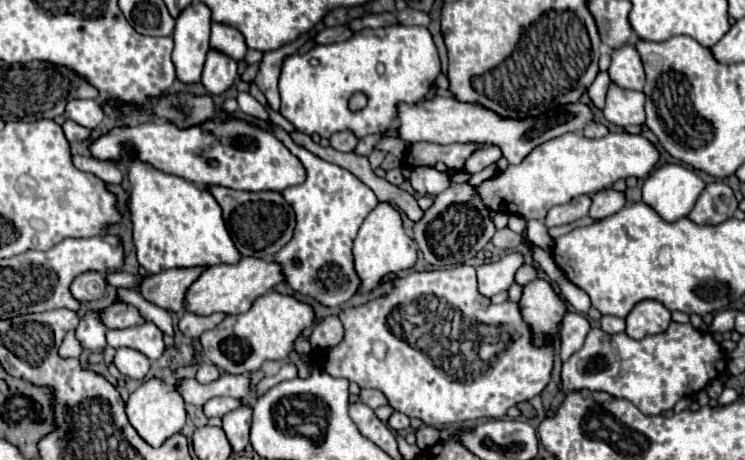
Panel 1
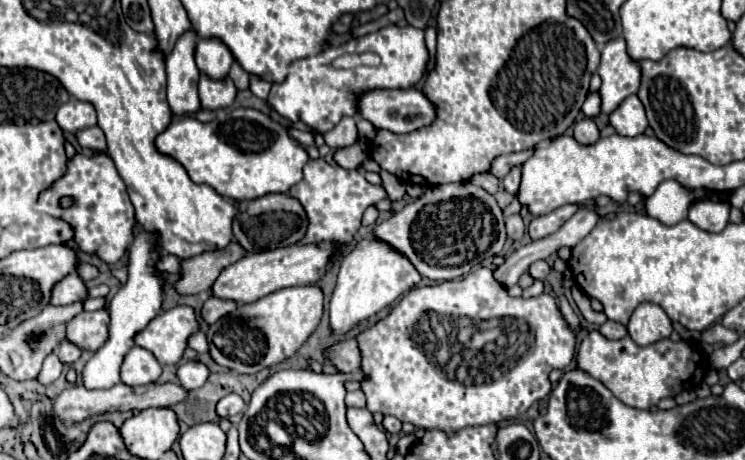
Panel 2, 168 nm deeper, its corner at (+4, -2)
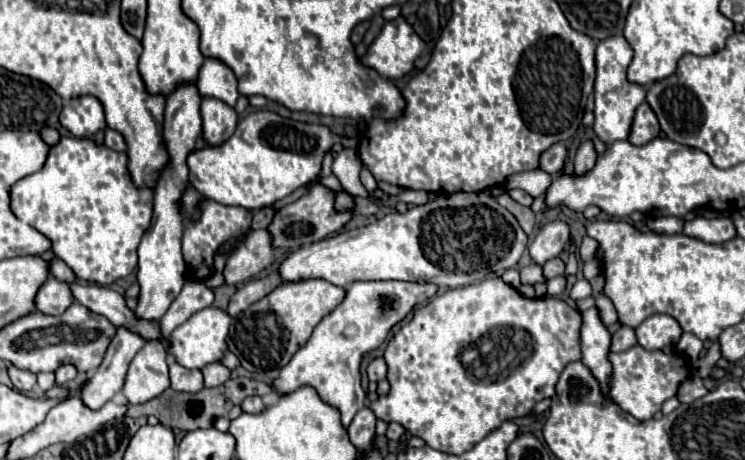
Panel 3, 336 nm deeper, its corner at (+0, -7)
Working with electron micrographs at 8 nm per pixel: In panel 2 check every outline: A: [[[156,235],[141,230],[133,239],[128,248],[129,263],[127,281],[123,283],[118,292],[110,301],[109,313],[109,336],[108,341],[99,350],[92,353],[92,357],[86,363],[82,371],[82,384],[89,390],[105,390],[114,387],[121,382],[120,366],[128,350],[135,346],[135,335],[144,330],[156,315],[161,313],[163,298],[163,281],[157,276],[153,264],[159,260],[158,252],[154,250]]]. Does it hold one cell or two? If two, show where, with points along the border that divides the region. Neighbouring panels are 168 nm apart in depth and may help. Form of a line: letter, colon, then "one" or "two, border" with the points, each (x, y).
A: one

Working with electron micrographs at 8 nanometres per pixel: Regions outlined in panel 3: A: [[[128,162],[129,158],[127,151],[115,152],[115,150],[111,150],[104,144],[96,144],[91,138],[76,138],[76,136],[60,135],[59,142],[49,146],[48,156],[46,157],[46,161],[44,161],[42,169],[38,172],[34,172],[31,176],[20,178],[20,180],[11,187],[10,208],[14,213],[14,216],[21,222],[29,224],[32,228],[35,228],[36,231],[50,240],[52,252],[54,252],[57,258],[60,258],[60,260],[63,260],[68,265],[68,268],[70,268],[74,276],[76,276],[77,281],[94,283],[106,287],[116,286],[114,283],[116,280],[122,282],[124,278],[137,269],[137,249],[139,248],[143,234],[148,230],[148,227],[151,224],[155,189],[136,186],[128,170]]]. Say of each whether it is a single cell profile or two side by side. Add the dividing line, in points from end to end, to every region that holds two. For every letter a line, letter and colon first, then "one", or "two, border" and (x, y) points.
A: one

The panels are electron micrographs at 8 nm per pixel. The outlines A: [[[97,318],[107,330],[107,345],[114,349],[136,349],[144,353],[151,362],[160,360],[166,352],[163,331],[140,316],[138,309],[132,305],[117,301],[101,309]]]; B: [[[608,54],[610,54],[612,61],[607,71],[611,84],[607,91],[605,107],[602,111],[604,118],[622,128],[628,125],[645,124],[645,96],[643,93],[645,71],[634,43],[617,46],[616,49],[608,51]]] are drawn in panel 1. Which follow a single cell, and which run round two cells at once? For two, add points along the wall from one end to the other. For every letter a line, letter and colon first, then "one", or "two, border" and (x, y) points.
A: two, border (145, 320), (125, 328), (107, 330)
B: two, border (611, 84), (627, 88), (642, 92)

